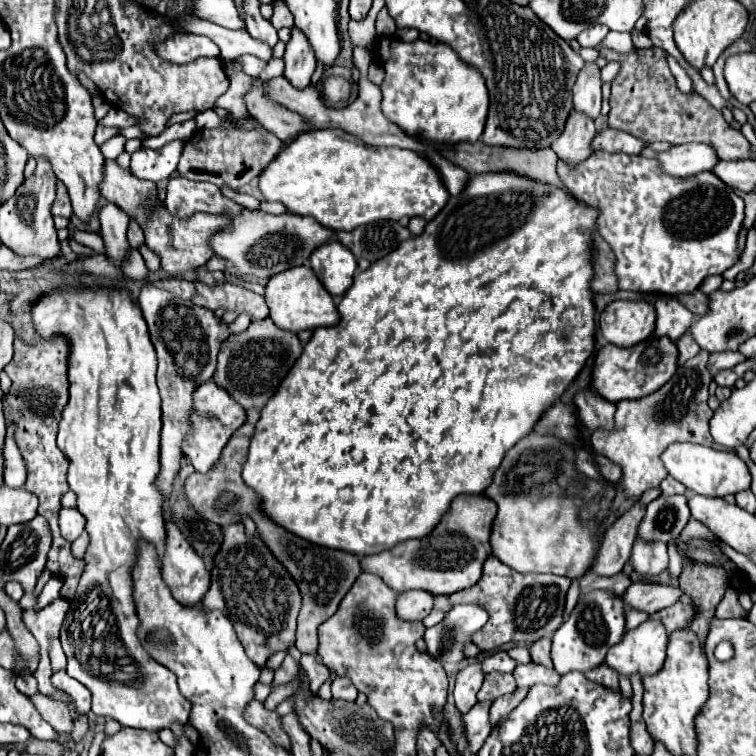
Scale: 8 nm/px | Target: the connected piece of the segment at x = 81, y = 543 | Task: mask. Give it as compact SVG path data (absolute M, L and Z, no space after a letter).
M83 532L73 544L71 544L71 552L73 552L73 558L81 558L85 554L85 548L89 544L89 536Z

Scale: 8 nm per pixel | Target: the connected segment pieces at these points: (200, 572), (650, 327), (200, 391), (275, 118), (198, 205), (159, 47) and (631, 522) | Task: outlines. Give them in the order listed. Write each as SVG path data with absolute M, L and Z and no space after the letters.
M167 522L163 578L173 598L183 606L195 606L209 590L209 572L173 522Z
M615 300L599 318L601 334L617 346L633 346L655 330L655 308L647 300Z
M213 378L195 388L193 400L195 410L191 410L191 434L187 434L187 438L183 440L183 454L197 472L207 472L217 462L231 434L243 426L247 412L243 410L243 406L239 406L239 402L233 402L235 398L231 398L221 386L215 386Z
M255 78L253 88L245 96L245 102L247 102L249 114L257 122L261 122L265 130L273 132L285 144L289 144L301 132L311 130L311 124L305 122L301 114L295 114L283 106L263 100L263 80L259 80L259 78Z
M173 176L167 186L165 206L171 214L179 218L187 218L193 212L209 212L221 214L225 210L239 212L241 206L233 200L225 198L219 188L209 182L193 182L181 176Z
M173 34L161 42L155 42L155 52L173 64L187 64L203 56L219 56L219 48L207 36Z
M633 504L631 510L627 510L621 518L617 518L609 530L605 532L601 550L595 558L595 564L591 566L591 572L597 576L615 576L623 570L625 562L629 560L631 546L635 542L635 528L641 522L645 508L639 504Z

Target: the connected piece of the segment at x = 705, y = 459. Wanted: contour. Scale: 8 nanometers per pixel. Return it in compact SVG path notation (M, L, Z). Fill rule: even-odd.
M671 444L663 454L661 460L675 480L679 480L685 488L703 494L703 496L727 496L737 494L741 490L747 490L751 486L751 474L745 466L745 462L735 452L723 452L715 448L707 448L701 444Z

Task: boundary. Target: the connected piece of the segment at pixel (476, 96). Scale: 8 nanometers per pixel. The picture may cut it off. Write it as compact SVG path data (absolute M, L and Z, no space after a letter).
M397 38L377 40L379 64L385 68L383 114L405 130L429 142L455 146L459 142L477 142L485 128L489 94L485 80L475 68L459 60L459 56L443 42L399 42Z

